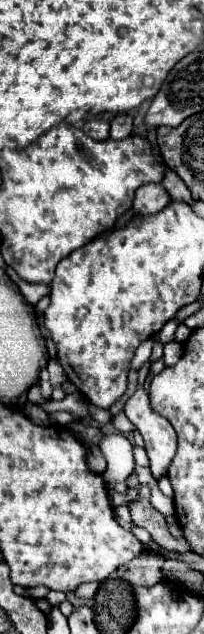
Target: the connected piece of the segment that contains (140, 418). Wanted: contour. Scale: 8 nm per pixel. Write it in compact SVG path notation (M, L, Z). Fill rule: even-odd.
M138 387L136 393L126 401L124 413L144 437L152 475L156 479L164 477L168 471L168 465L176 453L174 429L170 427L170 423L162 415L152 411L150 401L148 401L148 393L144 387Z

